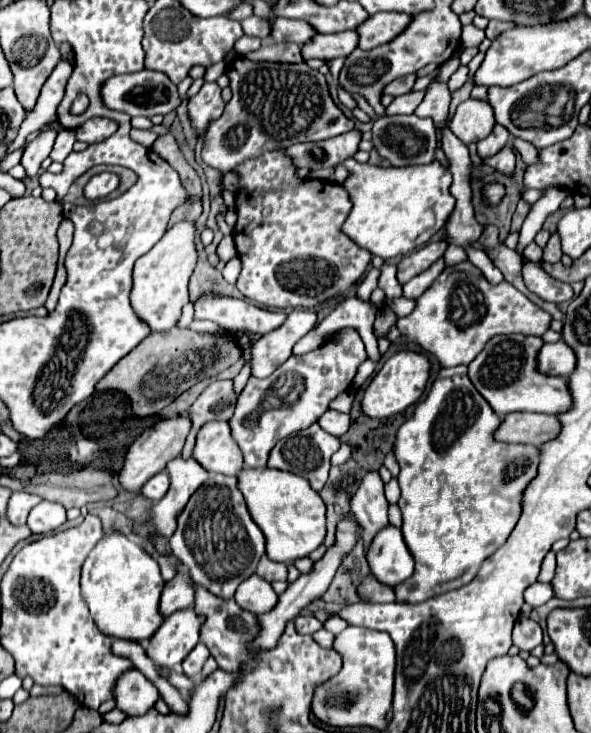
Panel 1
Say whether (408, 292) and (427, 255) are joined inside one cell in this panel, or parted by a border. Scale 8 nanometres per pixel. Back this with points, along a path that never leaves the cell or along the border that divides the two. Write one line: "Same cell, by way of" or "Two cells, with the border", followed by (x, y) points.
Two cells, with the border (403, 285), (414, 278), (416, 274), (424, 272), (434, 262), (443, 257)

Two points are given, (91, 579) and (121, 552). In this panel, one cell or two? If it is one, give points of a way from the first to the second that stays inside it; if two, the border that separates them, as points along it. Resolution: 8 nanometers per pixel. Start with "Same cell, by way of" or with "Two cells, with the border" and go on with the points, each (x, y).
Same cell, by way of (108, 568)

